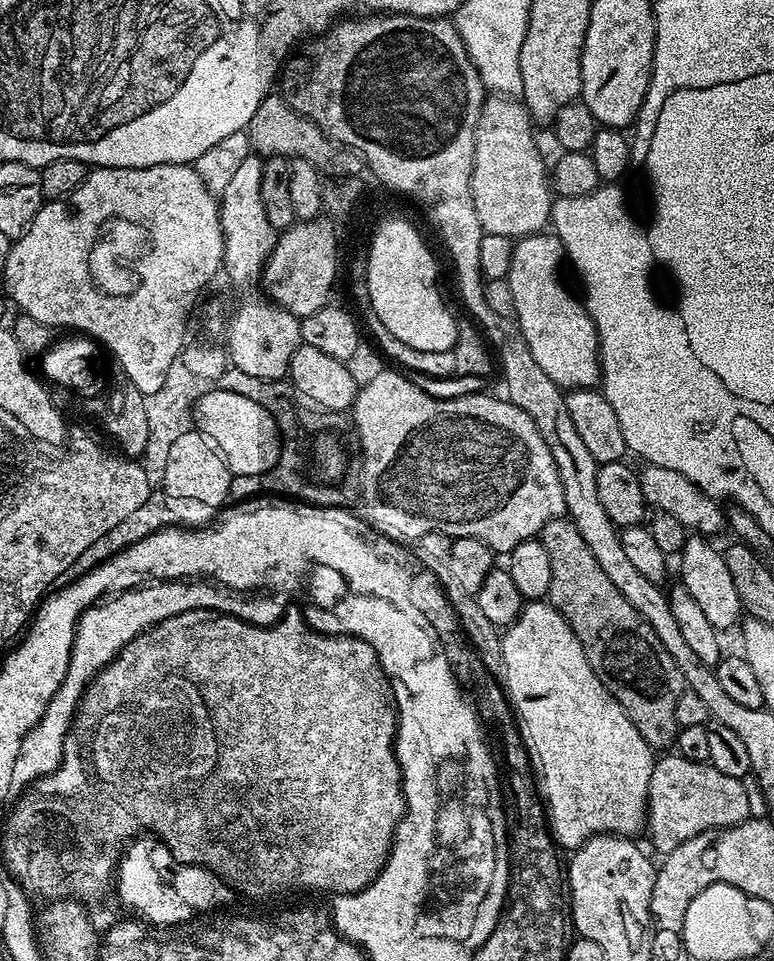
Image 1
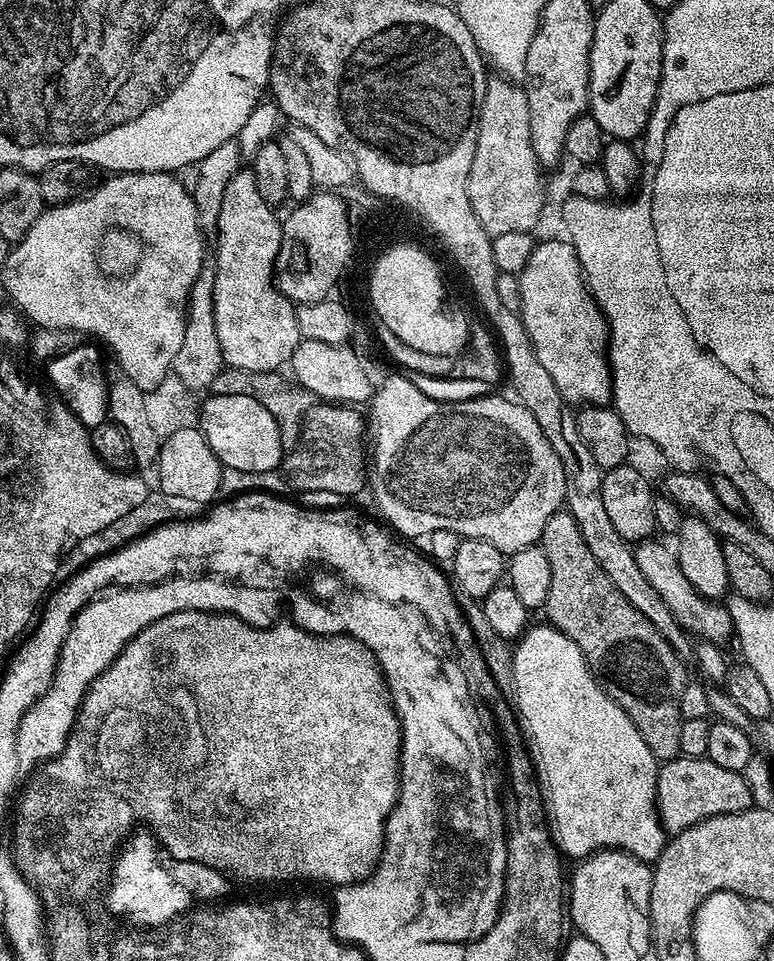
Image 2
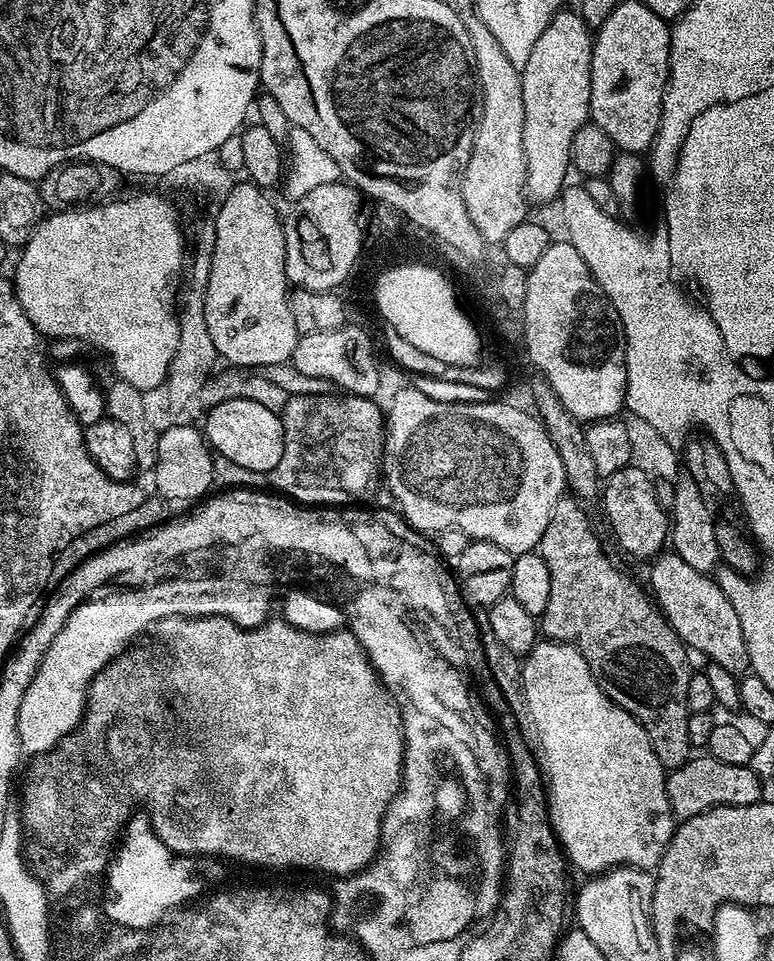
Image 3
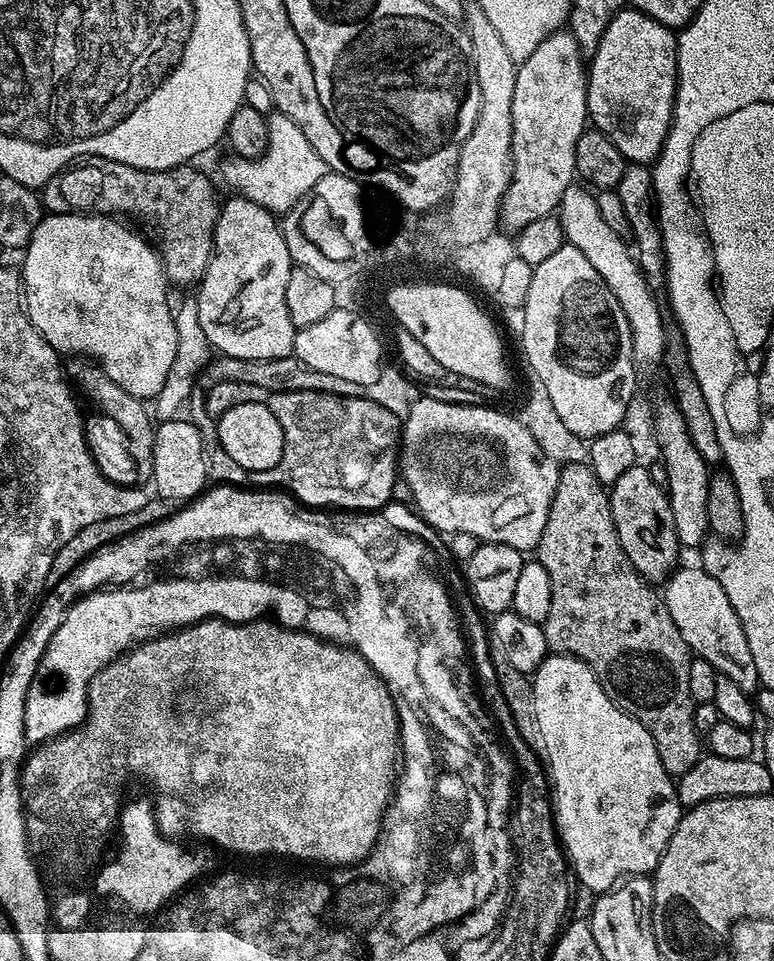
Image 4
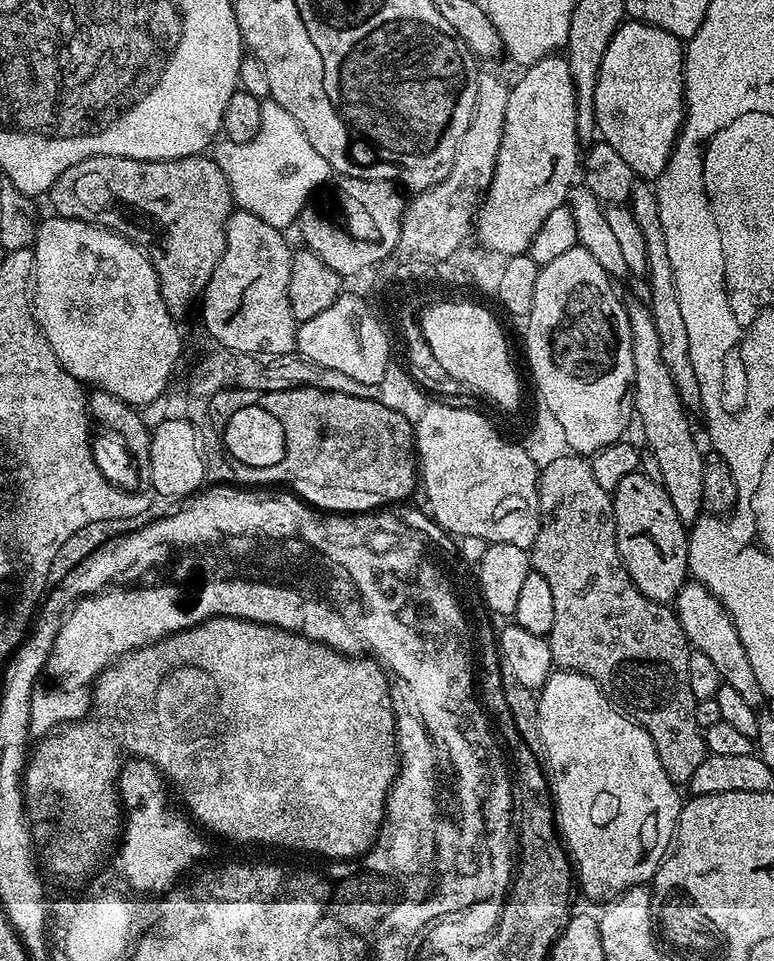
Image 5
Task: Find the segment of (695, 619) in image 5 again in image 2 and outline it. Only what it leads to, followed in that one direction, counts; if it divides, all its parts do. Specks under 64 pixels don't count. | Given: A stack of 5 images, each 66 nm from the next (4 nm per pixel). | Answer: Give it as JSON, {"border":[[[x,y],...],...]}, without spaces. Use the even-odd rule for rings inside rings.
{"border":[[[656,538],[639,541],[633,549],[635,562],[638,563],[642,574],[649,579],[650,586],[658,591],[662,602],[670,606],[671,613],[688,633],[696,635],[699,639],[709,640],[712,643],[725,643],[731,639],[734,629],[732,619],[728,614],[727,607],[717,601],[711,601],[698,594],[682,574],[681,564],[678,562],[675,551],[658,541]]]}

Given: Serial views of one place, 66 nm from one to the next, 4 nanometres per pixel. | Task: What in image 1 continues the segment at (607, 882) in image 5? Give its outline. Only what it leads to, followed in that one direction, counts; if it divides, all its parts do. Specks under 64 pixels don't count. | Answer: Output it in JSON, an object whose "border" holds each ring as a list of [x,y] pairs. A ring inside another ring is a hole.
{"border":[[[528,602],[520,610],[520,617],[512,624],[507,625],[506,631],[500,637],[500,646],[502,648],[502,662],[504,663],[504,675],[502,677],[502,687],[507,695],[508,703],[512,705],[513,713],[520,730],[520,739],[526,746],[528,757],[532,763],[532,772],[536,776],[536,786],[540,790],[540,799],[546,805],[548,813],[548,822],[552,839],[556,841],[561,849],[575,850],[581,848],[591,836],[627,836],[636,838],[645,831],[646,821],[648,819],[648,791],[650,790],[650,774],[654,763],[653,749],[638,734],[636,727],[630,722],[630,718],[618,706],[618,702],[608,693],[606,686],[594,674],[590,662],[586,662],[586,654],[566,618],[557,608],[552,607],[547,602]]]}

